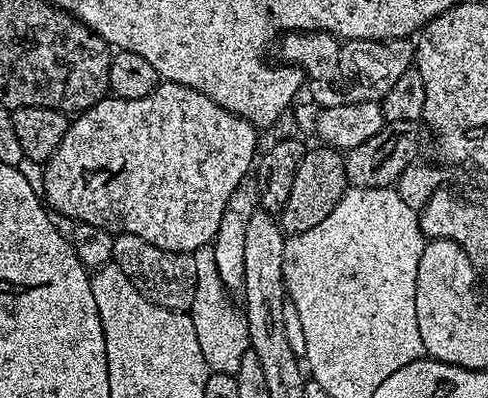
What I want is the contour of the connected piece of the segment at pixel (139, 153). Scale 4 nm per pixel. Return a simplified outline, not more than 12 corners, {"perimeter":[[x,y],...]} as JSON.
{"perimeter":[[164,80],[69,123],[69,221],[209,247],[258,129]]}

